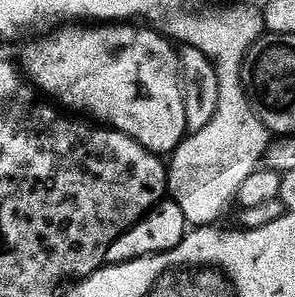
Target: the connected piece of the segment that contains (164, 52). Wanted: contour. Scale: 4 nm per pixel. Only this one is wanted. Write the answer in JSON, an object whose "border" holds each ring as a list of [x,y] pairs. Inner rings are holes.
{"border":[[[131,21],[59,25],[40,34],[43,35],[40,39],[29,40],[20,49],[17,63],[31,86],[60,108],[113,127],[116,131],[133,137],[145,149],[163,157],[174,151],[184,135],[188,134],[179,56],[172,40],[166,34],[158,35],[147,27],[139,26],[143,25],[136,25]]]}

